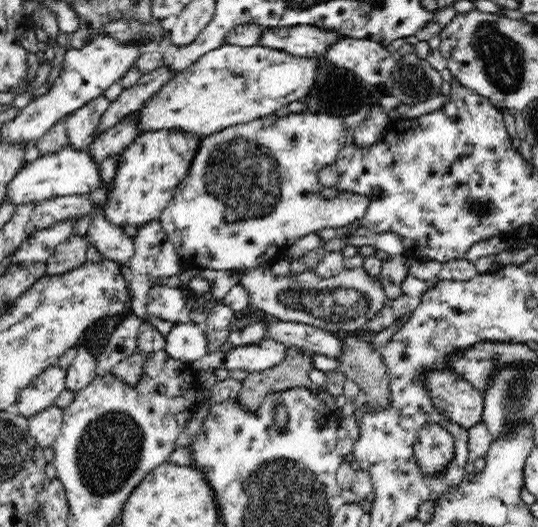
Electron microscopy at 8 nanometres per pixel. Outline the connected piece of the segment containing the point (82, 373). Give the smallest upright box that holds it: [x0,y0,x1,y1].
[65,347,96,393]

